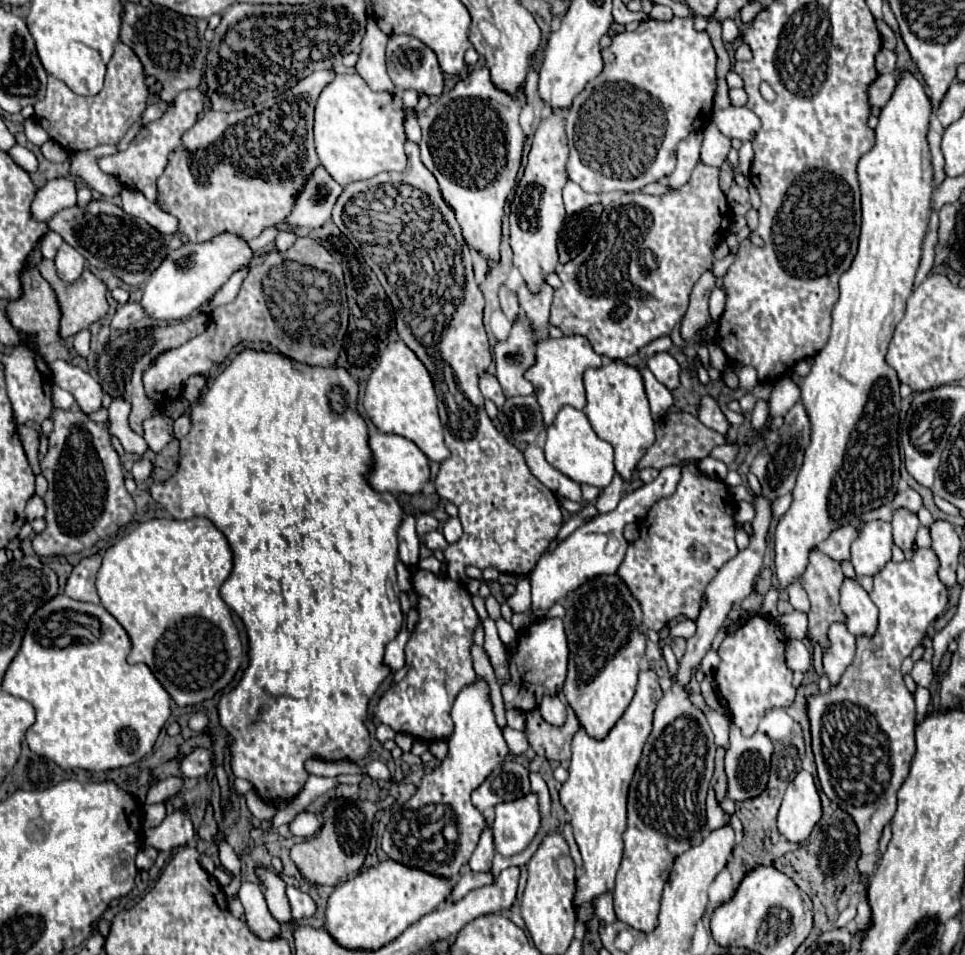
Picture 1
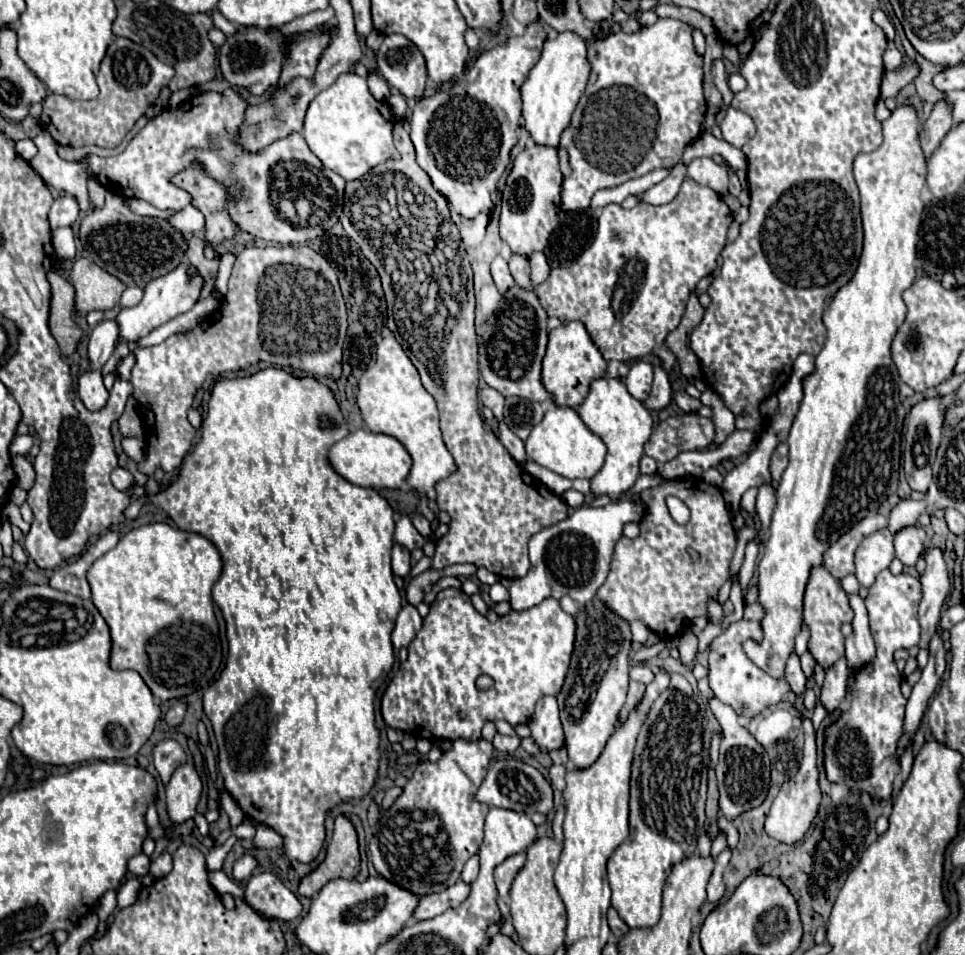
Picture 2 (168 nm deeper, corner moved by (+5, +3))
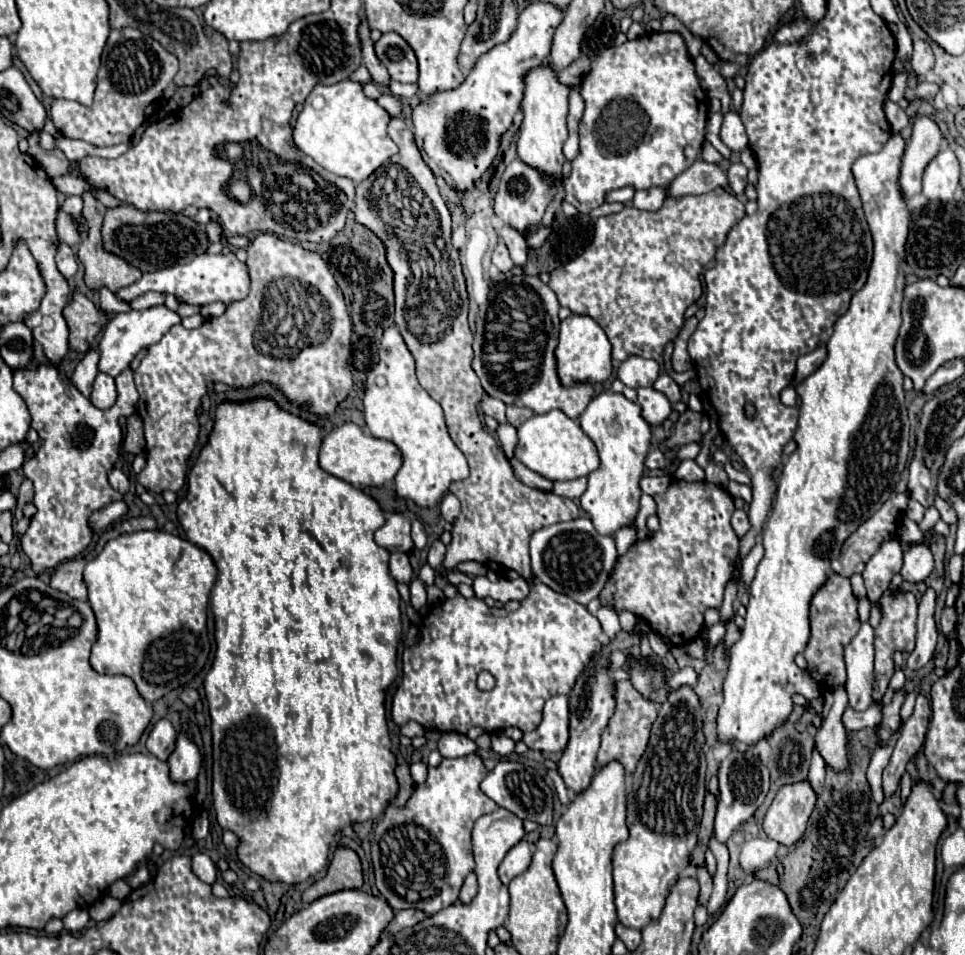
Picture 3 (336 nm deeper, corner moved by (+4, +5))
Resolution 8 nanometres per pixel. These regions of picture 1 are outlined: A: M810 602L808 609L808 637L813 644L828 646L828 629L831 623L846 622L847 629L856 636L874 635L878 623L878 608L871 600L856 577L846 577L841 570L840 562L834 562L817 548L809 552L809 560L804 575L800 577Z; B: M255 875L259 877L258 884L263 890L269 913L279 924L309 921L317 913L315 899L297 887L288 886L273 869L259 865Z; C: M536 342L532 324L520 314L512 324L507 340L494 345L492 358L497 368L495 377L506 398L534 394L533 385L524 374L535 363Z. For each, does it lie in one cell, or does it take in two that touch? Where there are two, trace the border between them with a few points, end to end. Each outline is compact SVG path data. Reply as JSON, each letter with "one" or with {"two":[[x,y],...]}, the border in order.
{"A":{"two":[[845,576],[839,588],[839,605],[846,621]]},"B":{"two":[[288,886],[285,889],[285,896],[288,899],[290,913],[294,921]]},"C":"one"}

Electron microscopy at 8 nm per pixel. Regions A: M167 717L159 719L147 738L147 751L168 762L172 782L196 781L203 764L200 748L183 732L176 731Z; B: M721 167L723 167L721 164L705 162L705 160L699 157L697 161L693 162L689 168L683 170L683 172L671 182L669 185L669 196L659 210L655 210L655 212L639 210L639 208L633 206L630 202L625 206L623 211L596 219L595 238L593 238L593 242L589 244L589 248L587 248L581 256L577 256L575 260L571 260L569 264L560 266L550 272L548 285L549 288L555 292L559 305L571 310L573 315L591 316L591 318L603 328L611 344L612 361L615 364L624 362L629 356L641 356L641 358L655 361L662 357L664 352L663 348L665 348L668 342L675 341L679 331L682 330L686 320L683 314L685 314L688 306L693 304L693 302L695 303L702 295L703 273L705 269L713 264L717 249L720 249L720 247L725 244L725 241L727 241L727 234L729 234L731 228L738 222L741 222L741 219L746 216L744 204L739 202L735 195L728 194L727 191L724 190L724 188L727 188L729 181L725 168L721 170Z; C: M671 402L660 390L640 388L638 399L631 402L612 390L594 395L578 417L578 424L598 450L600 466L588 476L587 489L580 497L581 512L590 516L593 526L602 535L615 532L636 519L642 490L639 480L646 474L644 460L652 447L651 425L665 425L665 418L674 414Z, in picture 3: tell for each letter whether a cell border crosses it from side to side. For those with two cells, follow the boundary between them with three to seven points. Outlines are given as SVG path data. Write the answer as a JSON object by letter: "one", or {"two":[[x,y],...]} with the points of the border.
{"A":{"two":[[179,732],[176,737],[175,747],[166,761]]},"B":{"two":[[723,188],[717,187],[698,194],[669,196]]},"C":{"two":[[636,402],[641,409],[642,417],[650,425]]}}

